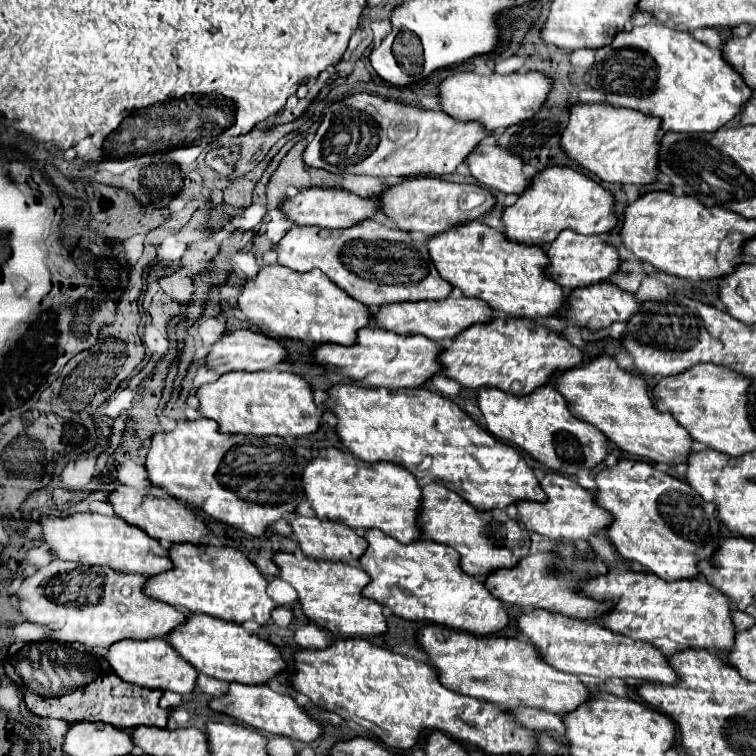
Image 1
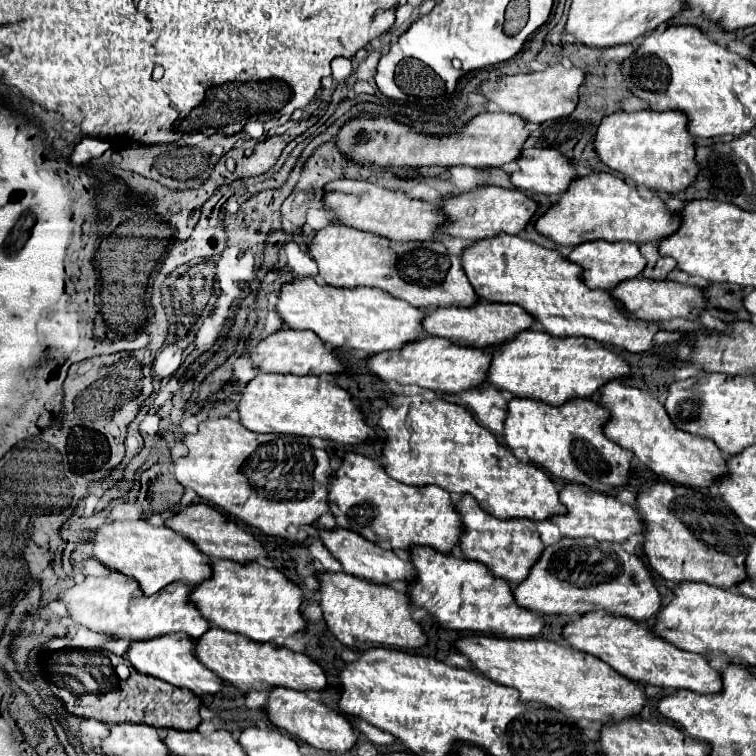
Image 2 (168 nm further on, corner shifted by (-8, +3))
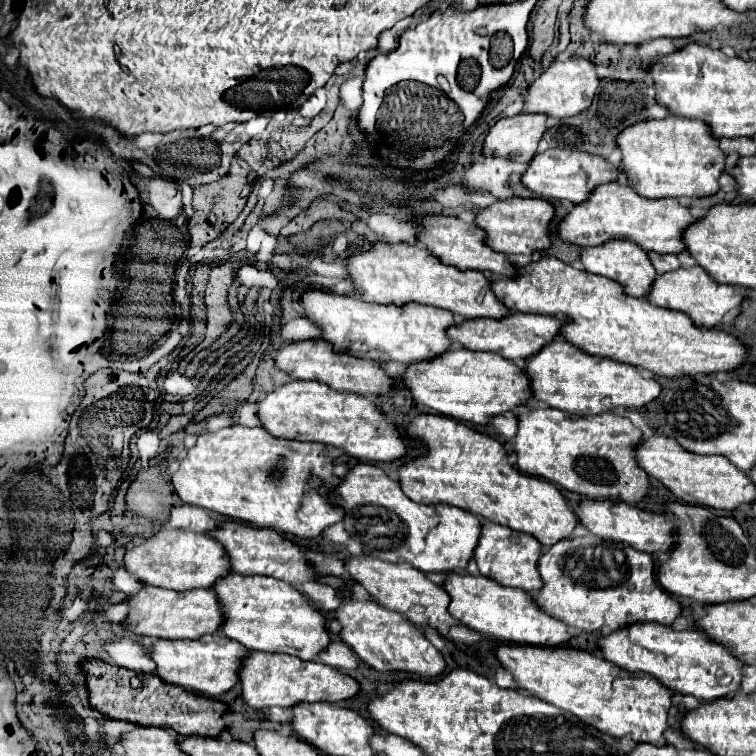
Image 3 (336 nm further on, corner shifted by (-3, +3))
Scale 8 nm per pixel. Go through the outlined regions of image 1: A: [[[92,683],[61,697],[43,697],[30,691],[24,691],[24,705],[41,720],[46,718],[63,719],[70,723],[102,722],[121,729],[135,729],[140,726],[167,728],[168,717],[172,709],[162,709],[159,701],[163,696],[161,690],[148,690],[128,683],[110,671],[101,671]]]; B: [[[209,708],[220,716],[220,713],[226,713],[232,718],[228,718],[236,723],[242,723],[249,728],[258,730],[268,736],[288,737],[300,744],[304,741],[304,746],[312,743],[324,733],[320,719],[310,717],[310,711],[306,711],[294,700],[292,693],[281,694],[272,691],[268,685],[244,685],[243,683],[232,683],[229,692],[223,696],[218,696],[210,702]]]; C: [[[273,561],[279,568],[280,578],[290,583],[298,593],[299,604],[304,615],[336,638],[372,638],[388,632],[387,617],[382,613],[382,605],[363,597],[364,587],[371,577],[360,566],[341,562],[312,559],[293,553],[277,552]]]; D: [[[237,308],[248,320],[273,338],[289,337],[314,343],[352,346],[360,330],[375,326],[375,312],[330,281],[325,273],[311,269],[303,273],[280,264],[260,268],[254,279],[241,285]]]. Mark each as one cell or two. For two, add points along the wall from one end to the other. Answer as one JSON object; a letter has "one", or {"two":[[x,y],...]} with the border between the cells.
{"A":"one","B":"one","C":"one","D":"one"}

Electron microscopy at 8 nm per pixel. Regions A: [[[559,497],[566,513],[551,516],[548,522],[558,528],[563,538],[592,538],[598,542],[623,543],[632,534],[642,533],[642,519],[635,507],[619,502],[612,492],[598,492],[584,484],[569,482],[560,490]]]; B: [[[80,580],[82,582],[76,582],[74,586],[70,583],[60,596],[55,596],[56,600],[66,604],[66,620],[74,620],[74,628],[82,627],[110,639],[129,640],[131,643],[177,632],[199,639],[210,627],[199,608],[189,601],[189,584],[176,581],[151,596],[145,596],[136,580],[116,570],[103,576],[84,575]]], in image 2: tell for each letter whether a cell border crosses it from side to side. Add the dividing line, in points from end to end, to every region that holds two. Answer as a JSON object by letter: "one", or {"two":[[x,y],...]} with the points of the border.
{"A":"one","B":"one"}

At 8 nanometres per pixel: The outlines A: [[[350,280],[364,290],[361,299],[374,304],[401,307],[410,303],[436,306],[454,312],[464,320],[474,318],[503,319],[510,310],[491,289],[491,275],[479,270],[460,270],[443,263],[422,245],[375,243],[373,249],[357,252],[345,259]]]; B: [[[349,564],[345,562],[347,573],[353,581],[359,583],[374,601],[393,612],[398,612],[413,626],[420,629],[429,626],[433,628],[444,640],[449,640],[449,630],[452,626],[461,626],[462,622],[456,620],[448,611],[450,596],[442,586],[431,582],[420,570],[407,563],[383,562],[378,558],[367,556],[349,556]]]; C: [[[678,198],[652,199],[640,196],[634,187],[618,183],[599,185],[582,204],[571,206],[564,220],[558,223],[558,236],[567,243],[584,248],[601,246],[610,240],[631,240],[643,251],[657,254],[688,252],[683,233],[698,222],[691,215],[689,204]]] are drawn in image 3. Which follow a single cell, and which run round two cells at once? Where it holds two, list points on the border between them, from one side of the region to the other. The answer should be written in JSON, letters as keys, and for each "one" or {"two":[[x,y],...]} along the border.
{"A":"one","B":"one","C":"one"}

